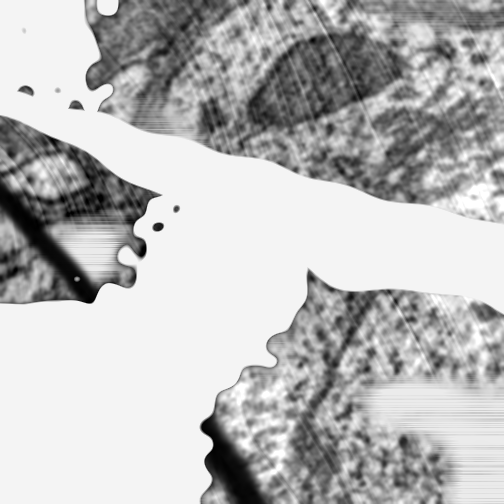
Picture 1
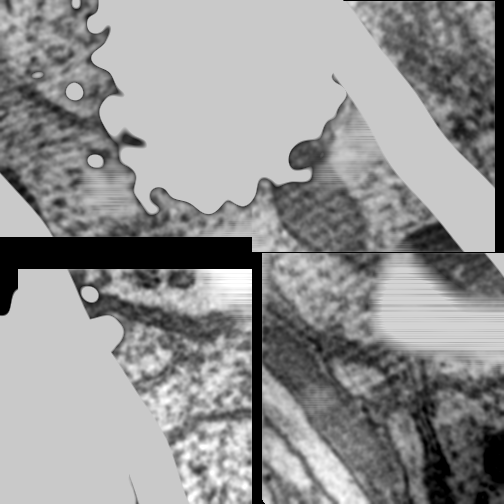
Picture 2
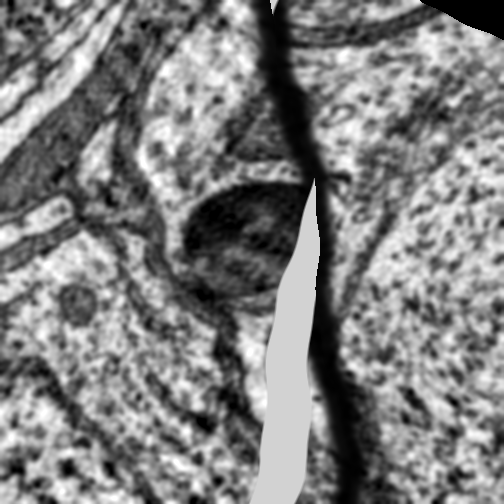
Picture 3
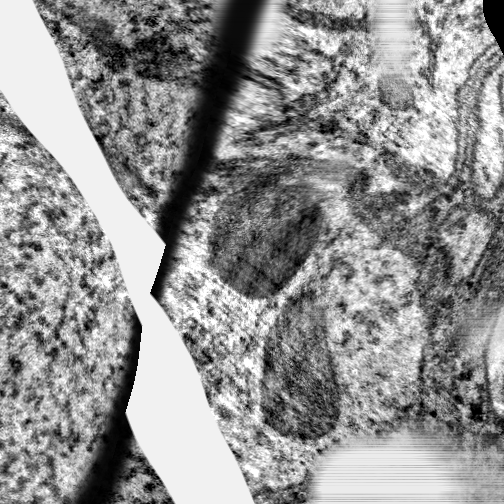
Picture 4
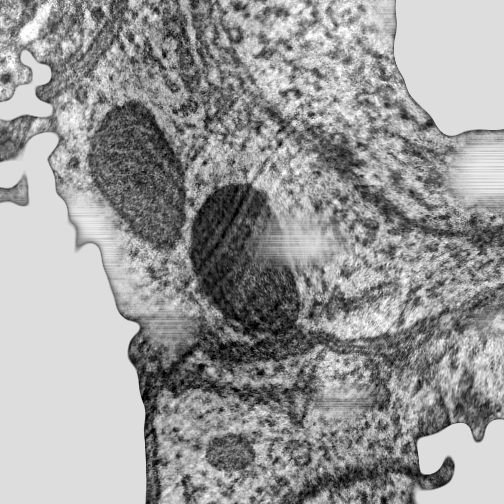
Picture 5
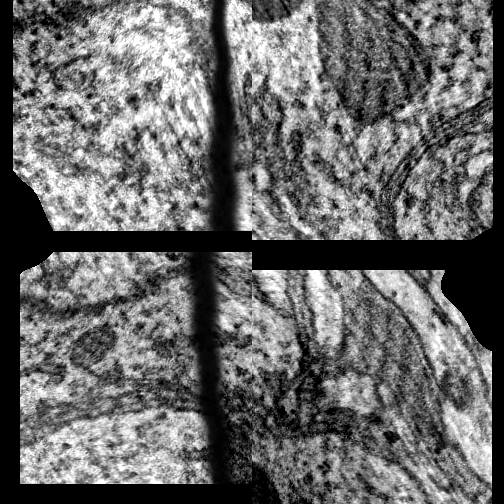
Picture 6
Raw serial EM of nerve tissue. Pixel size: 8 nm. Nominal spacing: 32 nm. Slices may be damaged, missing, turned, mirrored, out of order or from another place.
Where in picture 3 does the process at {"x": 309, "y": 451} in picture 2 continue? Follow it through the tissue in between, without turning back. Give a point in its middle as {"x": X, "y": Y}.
{"x": 59, "y": 84}

